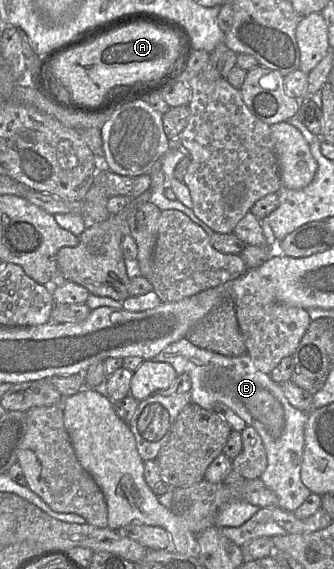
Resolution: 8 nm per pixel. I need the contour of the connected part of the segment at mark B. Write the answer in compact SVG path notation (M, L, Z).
M185 337L171 343L150 360L166 362L178 375L190 377L191 402L206 410L212 410L216 404L224 404L258 432L267 457L267 467L260 480L276 494L280 508L294 512L311 495L311 490L303 484L300 476L309 412L292 406L281 384L258 370L247 353L237 357L221 355L199 348Z

